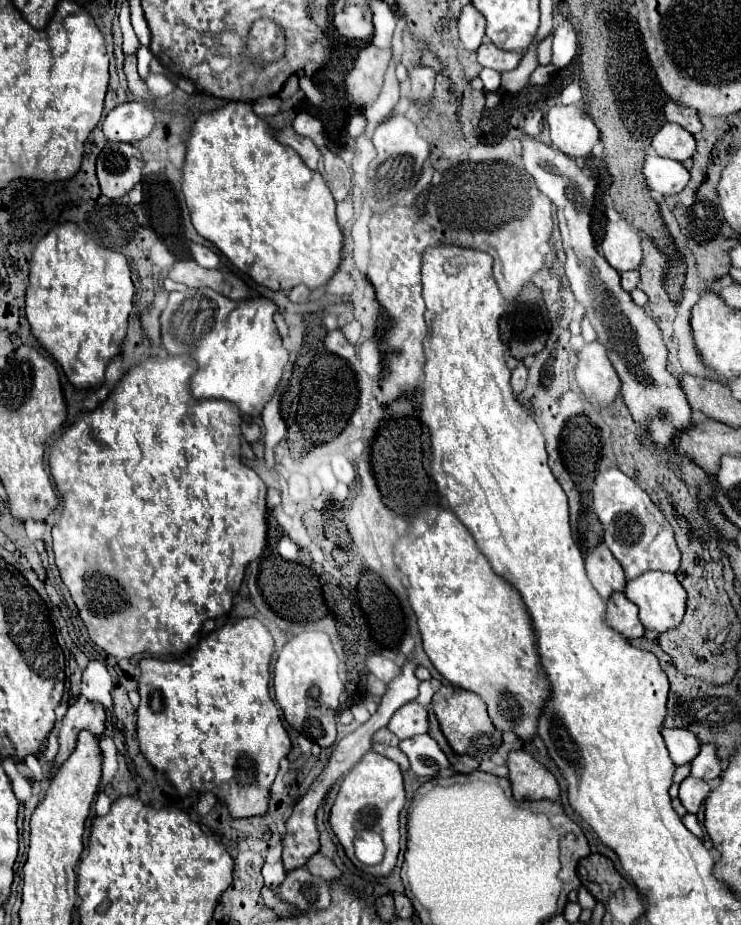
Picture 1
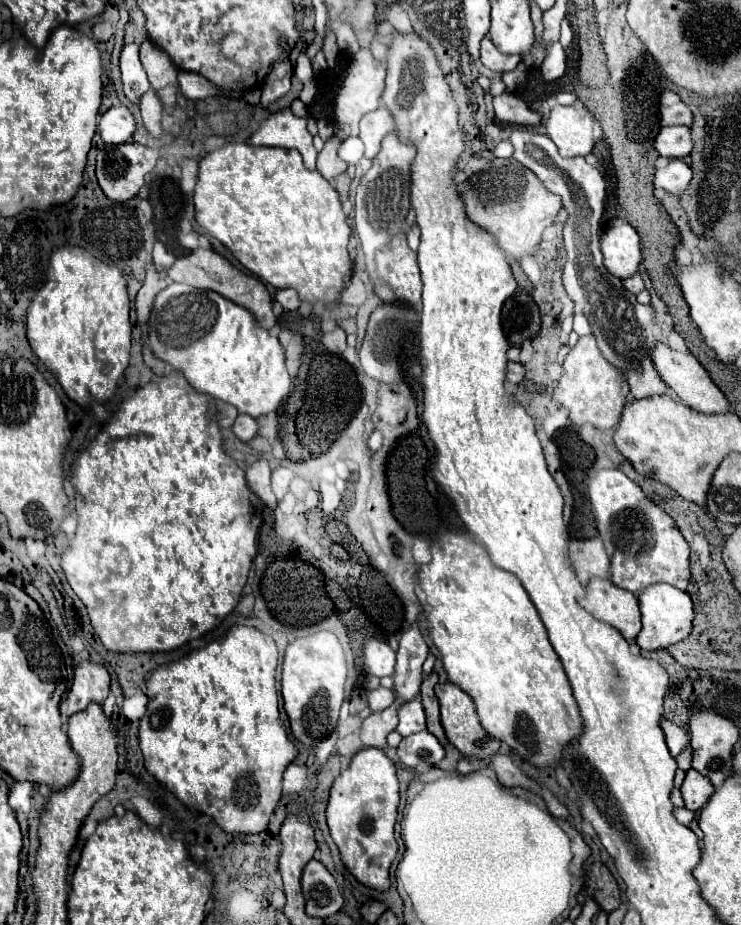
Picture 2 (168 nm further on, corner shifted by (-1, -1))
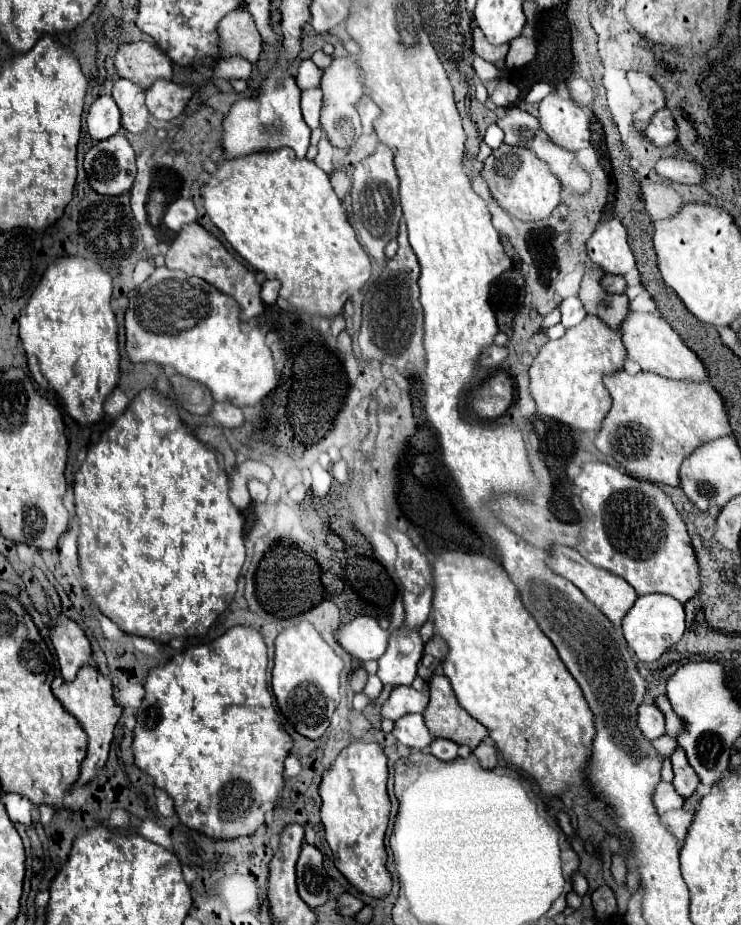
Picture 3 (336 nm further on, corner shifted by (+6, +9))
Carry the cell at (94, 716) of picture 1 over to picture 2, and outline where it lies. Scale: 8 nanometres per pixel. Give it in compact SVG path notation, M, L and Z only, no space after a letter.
M82 662L74 672L74 684L66 700L66 716L82 712L90 704L104 704L110 694L110 676L104 666Z

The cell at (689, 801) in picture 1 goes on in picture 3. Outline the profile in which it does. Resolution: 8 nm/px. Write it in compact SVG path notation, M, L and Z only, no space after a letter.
M679 746L671 754L671 762L673 762L673 774L675 774L673 786L683 798L689 798L697 790L699 778L697 778L697 774L693 774L693 770L685 758L685 752Z

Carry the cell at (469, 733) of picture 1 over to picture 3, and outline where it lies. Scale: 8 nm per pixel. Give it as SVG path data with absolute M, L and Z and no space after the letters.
M431 676L429 696L431 702L425 708L423 718L427 730L435 738L447 738L457 744L475 748L489 734L489 730L481 722L471 718L471 714L467 714L459 706L447 676Z

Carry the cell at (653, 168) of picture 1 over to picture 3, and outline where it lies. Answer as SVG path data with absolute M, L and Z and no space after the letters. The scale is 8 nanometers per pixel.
M663 158L657 162L657 174L681 184L701 184L705 170L685 158Z

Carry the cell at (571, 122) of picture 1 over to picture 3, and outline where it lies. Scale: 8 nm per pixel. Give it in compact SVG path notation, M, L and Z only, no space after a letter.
M549 94L539 104L541 130L561 148L577 152L589 146L591 114L571 98Z

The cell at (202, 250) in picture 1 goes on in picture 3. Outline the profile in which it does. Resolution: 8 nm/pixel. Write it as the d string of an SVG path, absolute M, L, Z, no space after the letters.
M177 198L175 202L171 202L167 208L165 208L165 226L173 232L179 232L181 226L185 224L191 224L197 220L197 212L195 212L195 206L193 206L193 200L185 200L185 198Z

